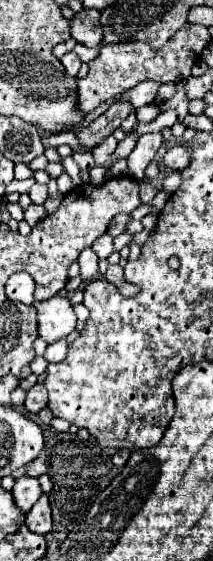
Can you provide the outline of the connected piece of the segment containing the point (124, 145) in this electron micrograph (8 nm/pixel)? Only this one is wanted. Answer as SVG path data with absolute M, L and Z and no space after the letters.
M130 132L130 134L128 134L128 138L124 138L124 142L120 142L120 144L118 144L118 148L114 150L114 154L116 154L116 156L126 158L126 156L134 150L134 146L136 146L136 138L134 138L134 132Z

